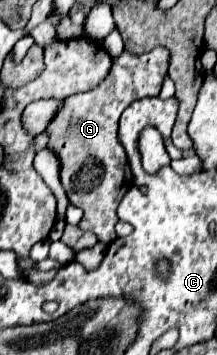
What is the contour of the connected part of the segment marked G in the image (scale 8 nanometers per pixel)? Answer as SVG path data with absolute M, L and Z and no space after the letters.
M163 46L145 54L123 50L113 58L111 72L105 76L105 80L93 90L69 96L65 106L47 128L51 136L49 148L55 150L61 160L61 184L67 198L85 214L79 228L91 230L103 244L111 244L117 238L117 206L125 192L133 186L129 160L123 144L117 138L119 118L135 100L159 95L168 68L169 50Z

